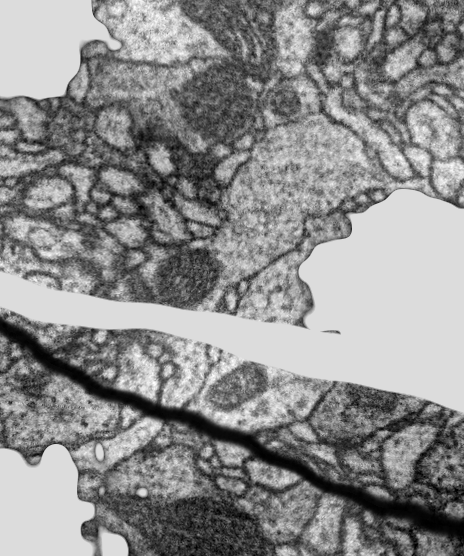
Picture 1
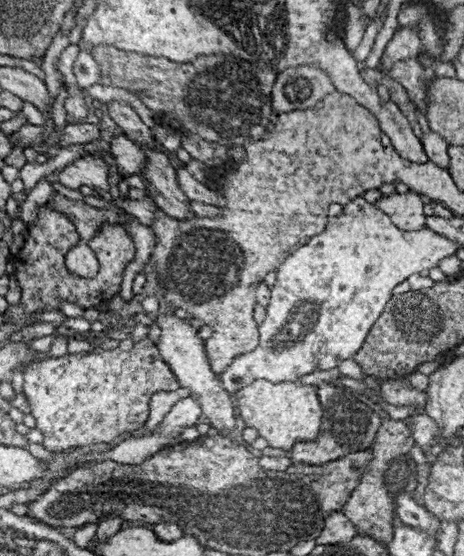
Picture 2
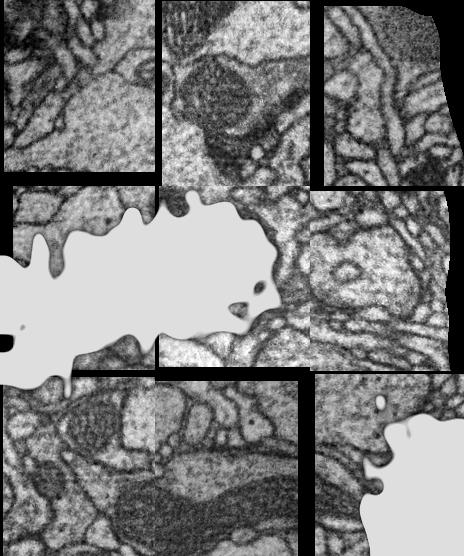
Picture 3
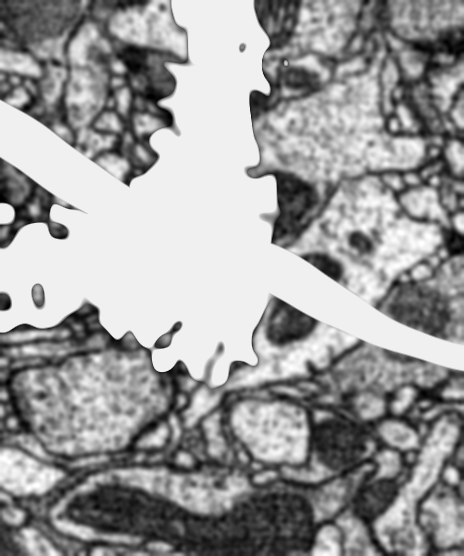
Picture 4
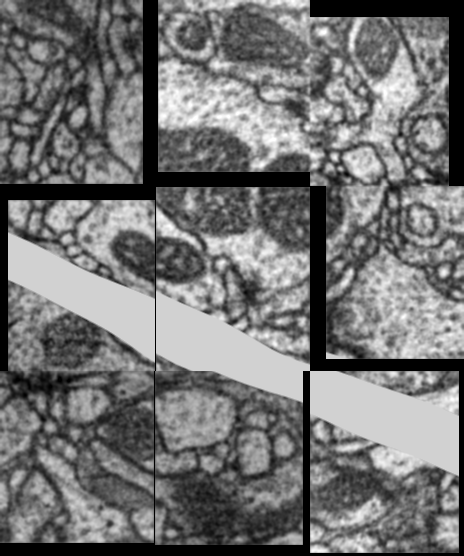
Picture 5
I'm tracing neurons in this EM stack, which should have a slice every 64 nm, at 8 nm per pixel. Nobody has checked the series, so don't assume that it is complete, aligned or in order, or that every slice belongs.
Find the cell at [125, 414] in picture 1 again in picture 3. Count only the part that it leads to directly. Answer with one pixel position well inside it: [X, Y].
[252, 426]

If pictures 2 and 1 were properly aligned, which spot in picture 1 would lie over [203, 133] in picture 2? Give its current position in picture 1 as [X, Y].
[194, 146]

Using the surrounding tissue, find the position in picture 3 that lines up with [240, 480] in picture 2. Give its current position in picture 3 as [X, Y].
[181, 490]

